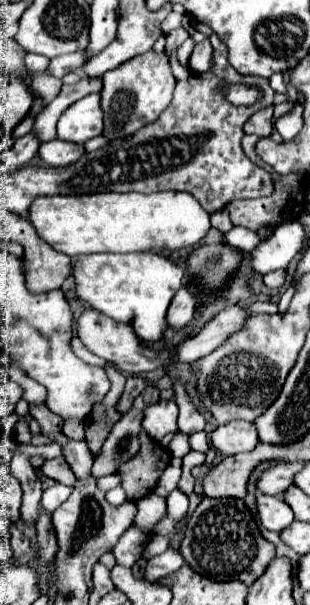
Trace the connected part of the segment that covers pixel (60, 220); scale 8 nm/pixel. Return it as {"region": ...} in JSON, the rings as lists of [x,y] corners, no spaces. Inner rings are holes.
{"region":[[[161,191],[161,193],[91,193],[91,195],[51,195],[35,197],[29,207],[29,223],[37,235],[69,257],[85,253],[129,253],[149,249],[181,249],[197,245],[209,231],[209,213],[205,213],[199,201],[191,193],[183,191]]]}

